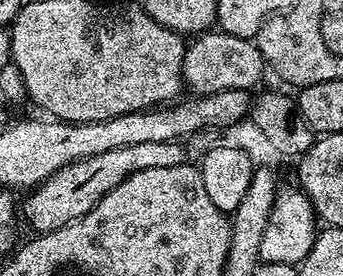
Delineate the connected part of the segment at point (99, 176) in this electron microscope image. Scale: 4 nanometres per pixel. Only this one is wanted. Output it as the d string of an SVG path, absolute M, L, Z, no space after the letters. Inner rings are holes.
M155 140L152 144L132 144L124 148L112 148L96 156L88 156L52 172L43 182L29 191L26 199L21 199L20 214L27 218L38 234L47 234L75 222L94 207L100 199L112 192L132 172L144 172L144 168L172 168L187 161L182 151L183 143L178 140Z

